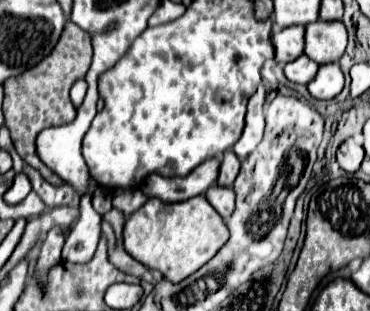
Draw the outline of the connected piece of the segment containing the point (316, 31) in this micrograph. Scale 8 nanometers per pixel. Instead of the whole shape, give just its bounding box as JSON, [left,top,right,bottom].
[304,20,348,64]

